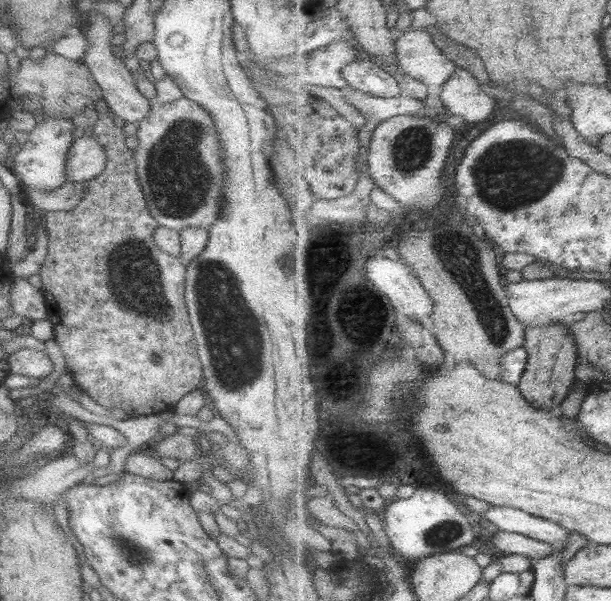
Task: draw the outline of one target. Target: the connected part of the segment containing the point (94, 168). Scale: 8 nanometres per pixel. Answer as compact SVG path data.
M92 136L74 140L66 153L67 179L64 181L86 182L102 174L107 162L100 147Z

